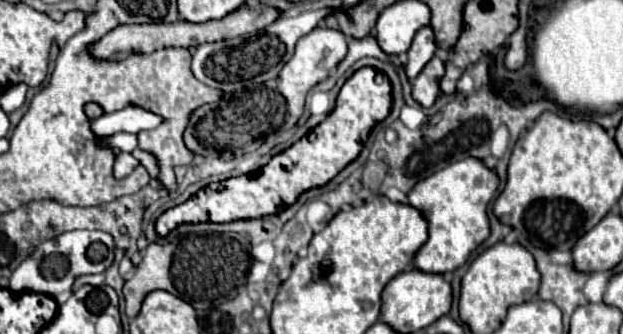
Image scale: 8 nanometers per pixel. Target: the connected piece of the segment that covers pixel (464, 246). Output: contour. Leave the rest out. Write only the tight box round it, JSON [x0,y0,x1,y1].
[407,157,499,273]

